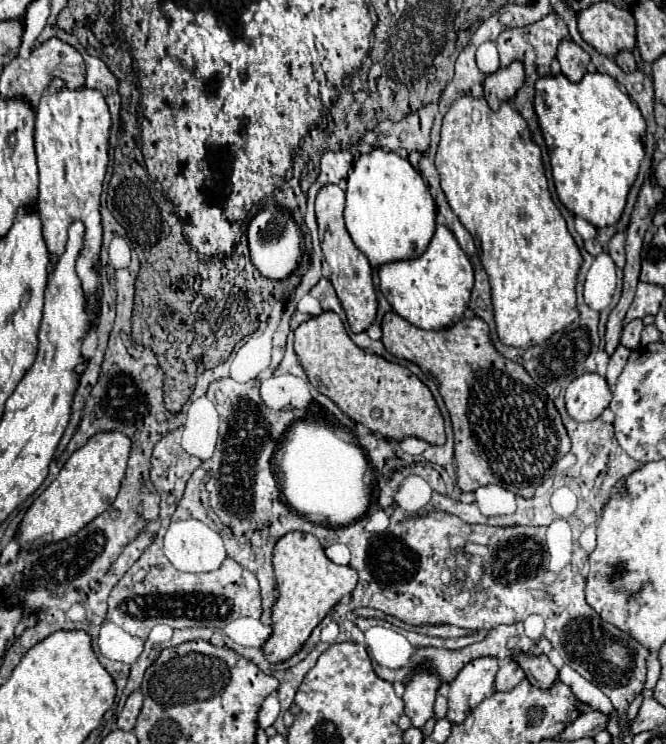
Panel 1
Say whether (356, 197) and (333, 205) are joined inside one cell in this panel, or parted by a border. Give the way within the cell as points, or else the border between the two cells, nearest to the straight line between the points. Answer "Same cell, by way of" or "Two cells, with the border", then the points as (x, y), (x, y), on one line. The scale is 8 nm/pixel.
Two cells, with the border (346, 192), (344, 220), (347, 231), (357, 249), (367, 256), (373, 269)

